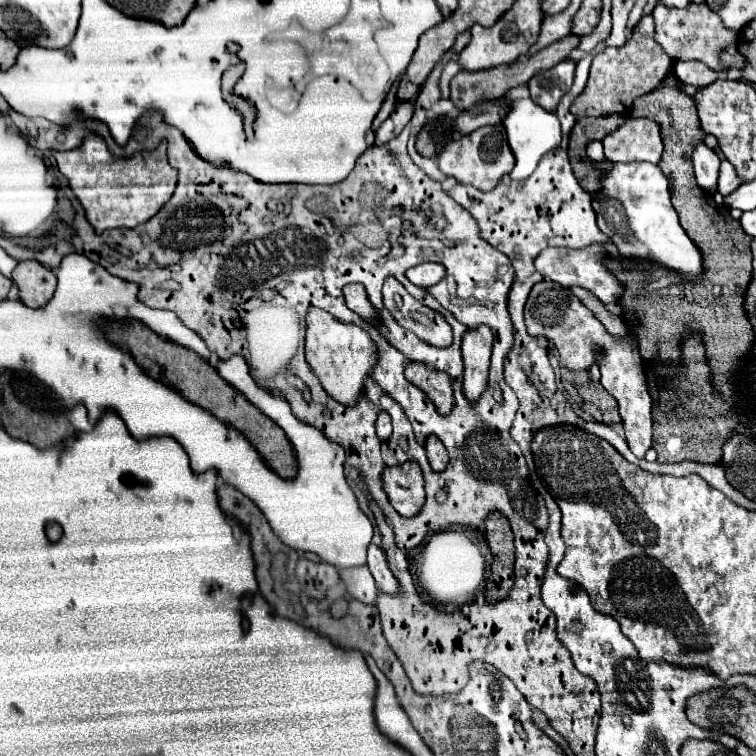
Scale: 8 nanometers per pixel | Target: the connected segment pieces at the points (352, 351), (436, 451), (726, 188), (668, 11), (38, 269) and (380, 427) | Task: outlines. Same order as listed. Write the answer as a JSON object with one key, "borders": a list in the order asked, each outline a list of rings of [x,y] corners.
{"borders":[[[[309,308],[305,338],[307,362],[313,368],[325,392],[341,404],[355,404],[357,396],[363,392],[363,380],[377,360],[375,344],[371,342],[369,334],[355,324],[343,324],[335,320],[329,312],[321,308]]],[[[431,434],[431,436],[427,438],[425,450],[427,450],[427,458],[429,458],[429,462],[431,462],[431,468],[433,468],[435,472],[445,470],[445,466],[447,466],[447,462],[449,462],[449,456],[447,456],[447,450],[445,450],[443,442],[441,442],[437,436]]],[[[721,160],[721,168],[719,168],[719,192],[723,196],[727,196],[733,190],[737,190],[739,186],[741,186],[741,182],[739,182],[733,166],[729,164],[729,160]]],[[[657,4],[653,10],[655,18],[655,40],[673,60],[701,60],[713,70],[723,70],[719,62],[719,50],[735,42],[735,34],[725,30],[721,18],[709,10],[707,4],[695,4],[687,8],[669,8]]],[[[37,260],[19,262],[13,270],[13,282],[19,286],[19,298],[29,308],[43,306],[55,292],[57,278],[51,268],[43,266]]],[[[379,412],[377,416],[377,434],[381,440],[387,440],[391,436],[391,416],[387,412]]]]}

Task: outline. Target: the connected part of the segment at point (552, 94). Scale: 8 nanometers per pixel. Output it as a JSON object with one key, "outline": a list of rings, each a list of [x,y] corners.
{"outline":[[[567,58],[561,64],[553,66],[551,70],[537,74],[529,82],[533,102],[543,106],[545,110],[555,110],[559,104],[559,98],[571,88],[573,72],[575,72],[575,62]]]}

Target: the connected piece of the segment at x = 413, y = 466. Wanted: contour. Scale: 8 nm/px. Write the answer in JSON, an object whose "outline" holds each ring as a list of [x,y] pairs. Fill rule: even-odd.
{"outline":[[[405,462],[383,470],[383,482],[393,508],[401,516],[415,516],[425,504],[425,482],[417,462]]]}

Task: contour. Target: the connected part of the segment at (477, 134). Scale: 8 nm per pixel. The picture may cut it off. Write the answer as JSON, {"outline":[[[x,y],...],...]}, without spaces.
{"outline":[[[503,124],[493,128],[479,128],[467,136],[461,136],[455,142],[449,142],[439,152],[439,170],[445,176],[457,178],[461,184],[471,184],[479,190],[493,190],[495,184],[499,184],[499,178],[509,174],[515,166],[515,156],[507,142],[507,132]]]}

